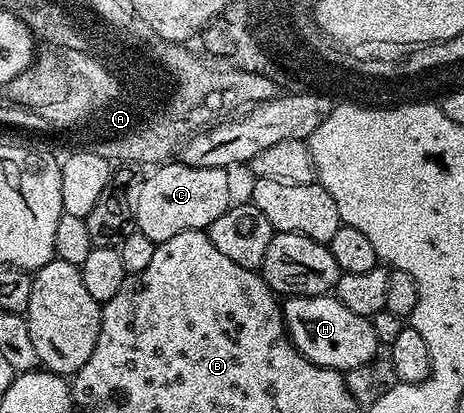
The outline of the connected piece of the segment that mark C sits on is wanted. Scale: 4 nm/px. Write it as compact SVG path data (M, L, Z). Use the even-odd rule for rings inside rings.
M172 160L167 164L157 165L138 188L135 229L140 230L142 236L150 236L150 240L165 242L170 240L170 236L178 236L178 232L207 231L208 226L214 224L214 220L218 220L218 216L222 216L222 212L226 212L231 205L225 168L190 167L181 160Z

